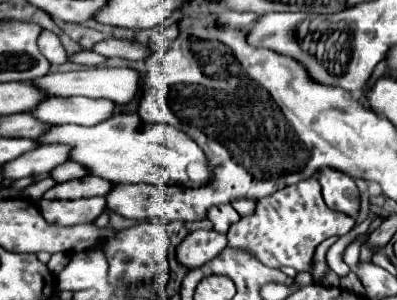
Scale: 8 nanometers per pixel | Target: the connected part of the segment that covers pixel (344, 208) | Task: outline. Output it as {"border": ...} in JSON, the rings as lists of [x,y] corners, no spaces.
{"border":[[[325,168],[317,178],[325,204],[341,214],[359,214],[359,190],[352,178],[338,170]]]}

